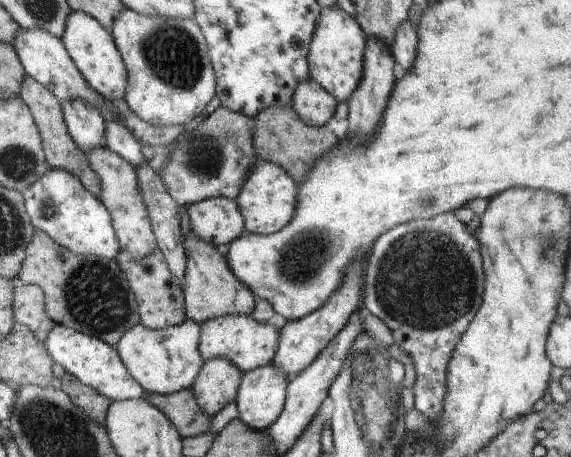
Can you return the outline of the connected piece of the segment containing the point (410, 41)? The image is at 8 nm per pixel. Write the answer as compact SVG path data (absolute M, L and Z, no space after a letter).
M405 19L395 29L395 37L391 41L390 48L399 72L407 71L409 73L413 67L413 61L417 55L417 30L411 25L409 19Z

